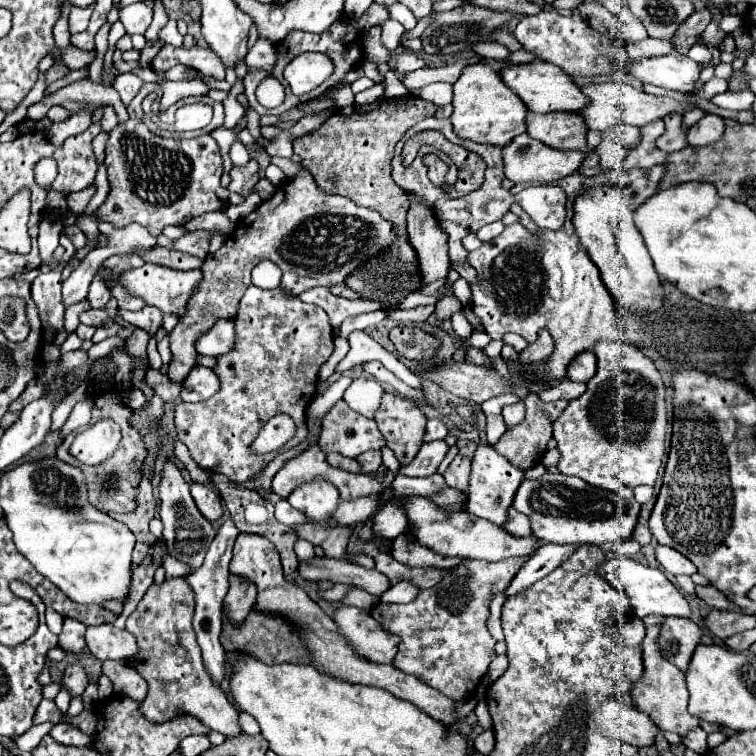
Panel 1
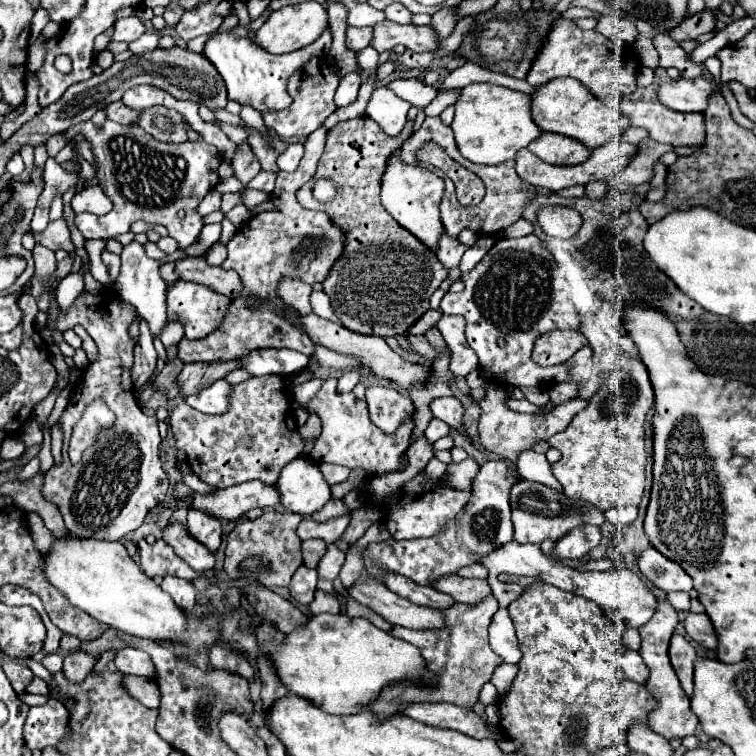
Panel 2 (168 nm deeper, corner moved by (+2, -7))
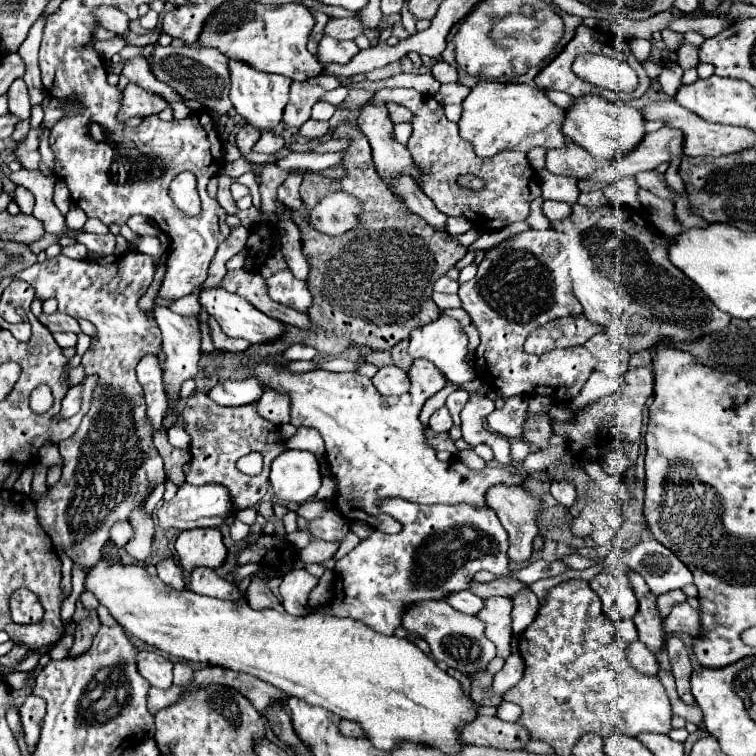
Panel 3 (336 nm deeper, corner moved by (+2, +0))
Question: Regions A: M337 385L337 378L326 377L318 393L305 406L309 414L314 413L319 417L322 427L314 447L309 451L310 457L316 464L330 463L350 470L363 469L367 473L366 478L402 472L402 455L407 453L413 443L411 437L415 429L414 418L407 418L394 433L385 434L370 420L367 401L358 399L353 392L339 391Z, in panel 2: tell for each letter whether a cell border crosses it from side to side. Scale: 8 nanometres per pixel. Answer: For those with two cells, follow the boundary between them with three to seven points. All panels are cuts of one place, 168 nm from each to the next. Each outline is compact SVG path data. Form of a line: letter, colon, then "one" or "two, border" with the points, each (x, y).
A: one

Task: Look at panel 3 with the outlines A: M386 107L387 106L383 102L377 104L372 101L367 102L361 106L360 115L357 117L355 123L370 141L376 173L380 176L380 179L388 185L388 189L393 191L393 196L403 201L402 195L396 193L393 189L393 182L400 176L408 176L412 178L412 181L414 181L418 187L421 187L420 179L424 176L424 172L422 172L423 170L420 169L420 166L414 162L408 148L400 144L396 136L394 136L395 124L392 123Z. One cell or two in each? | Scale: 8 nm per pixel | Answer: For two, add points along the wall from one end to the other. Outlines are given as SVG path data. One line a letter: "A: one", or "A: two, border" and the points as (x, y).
A: one

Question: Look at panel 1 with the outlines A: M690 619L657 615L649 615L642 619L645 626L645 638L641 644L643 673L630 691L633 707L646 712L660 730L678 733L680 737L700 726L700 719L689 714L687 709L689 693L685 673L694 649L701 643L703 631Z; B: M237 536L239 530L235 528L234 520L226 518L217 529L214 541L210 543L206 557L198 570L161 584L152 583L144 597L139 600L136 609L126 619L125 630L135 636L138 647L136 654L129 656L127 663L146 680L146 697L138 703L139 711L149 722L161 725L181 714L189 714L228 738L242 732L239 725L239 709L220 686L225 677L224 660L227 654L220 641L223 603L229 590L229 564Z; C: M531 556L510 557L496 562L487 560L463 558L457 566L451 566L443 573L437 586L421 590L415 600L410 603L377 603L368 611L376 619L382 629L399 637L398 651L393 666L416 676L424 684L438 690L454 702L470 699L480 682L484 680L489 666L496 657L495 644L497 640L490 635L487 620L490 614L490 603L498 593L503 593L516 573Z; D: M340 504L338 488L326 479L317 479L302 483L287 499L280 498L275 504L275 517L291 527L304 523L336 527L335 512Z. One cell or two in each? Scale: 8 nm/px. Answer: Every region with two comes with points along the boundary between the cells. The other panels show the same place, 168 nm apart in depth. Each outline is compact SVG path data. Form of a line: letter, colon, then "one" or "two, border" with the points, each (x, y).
A: two, border (663, 617), (656, 638), (657, 650), (662, 656), (685, 672)
B: two, border (180, 578), (193, 592), (191, 626), (203, 666), (210, 680), (219, 686)
C: one
D: two, border (287, 499), (294, 508), (304, 514), (307, 522)

